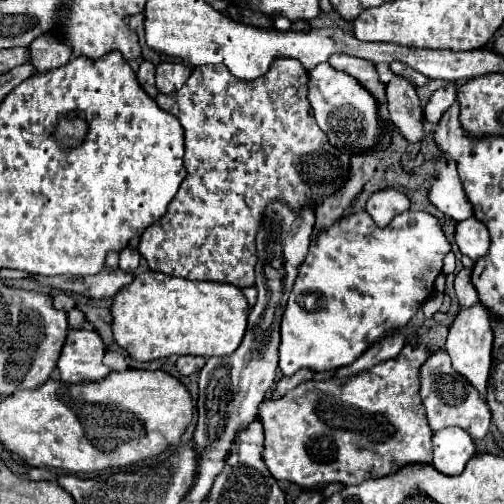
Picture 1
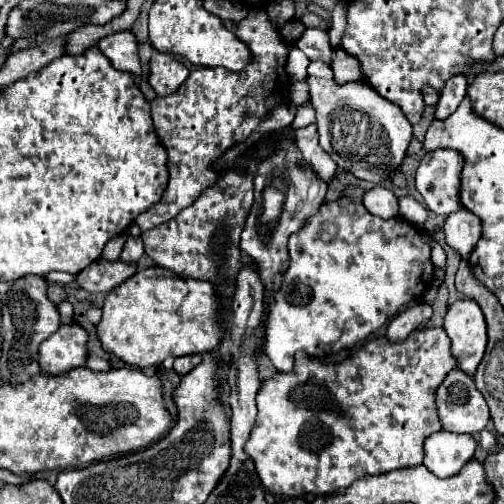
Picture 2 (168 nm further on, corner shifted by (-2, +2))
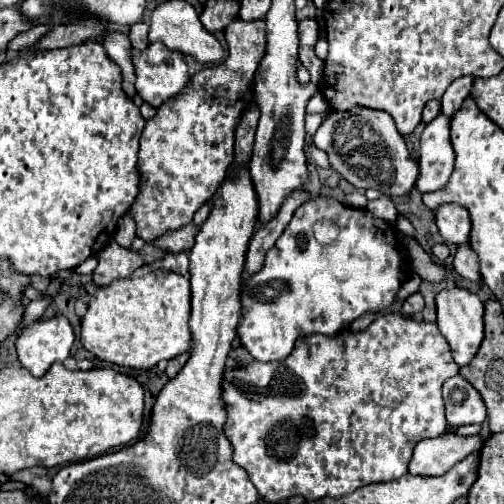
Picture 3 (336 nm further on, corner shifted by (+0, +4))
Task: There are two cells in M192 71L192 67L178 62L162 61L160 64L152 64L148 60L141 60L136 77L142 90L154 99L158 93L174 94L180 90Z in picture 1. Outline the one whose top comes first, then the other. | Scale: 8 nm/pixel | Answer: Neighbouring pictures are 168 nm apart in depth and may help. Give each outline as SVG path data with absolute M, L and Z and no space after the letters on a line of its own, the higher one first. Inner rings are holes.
M141 60L139 70L136 72L136 77L142 90L154 99L158 95L158 90L155 86L155 64L148 60Z
M166 62L155 65L155 86L158 93L174 94L180 90L192 71L192 67L178 62Z

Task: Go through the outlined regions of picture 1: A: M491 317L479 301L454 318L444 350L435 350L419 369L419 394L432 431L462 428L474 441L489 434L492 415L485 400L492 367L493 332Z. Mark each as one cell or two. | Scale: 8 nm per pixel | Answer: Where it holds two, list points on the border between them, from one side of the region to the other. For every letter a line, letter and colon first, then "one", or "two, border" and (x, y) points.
A: two, border (443, 350), (449, 356), (451, 366), (484, 397)

